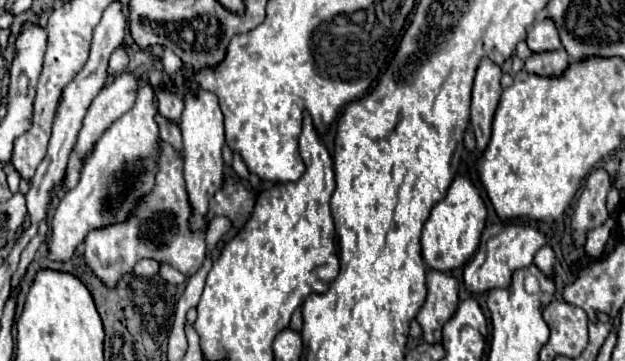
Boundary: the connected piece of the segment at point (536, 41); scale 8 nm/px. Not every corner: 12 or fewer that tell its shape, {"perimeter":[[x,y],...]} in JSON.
{"perimeter":[[538,20],[528,30],[532,52],[562,48],[556,24]]}

